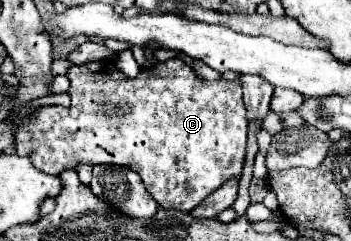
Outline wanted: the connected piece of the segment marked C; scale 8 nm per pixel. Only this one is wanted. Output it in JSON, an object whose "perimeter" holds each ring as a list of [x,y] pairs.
{"perimeter":[[[106,59],[72,65],[66,77],[70,79],[70,107],[42,107],[16,133],[16,153],[30,157],[36,169],[60,175],[62,169],[76,169],[76,165],[82,163],[124,165],[140,175],[148,193],[160,207],[186,213],[192,211],[204,197],[220,189],[222,183],[240,177],[244,167],[248,121],[238,79],[200,79],[182,59],[168,59],[152,67],[142,67],[134,79],[124,77],[114,63]]]}

